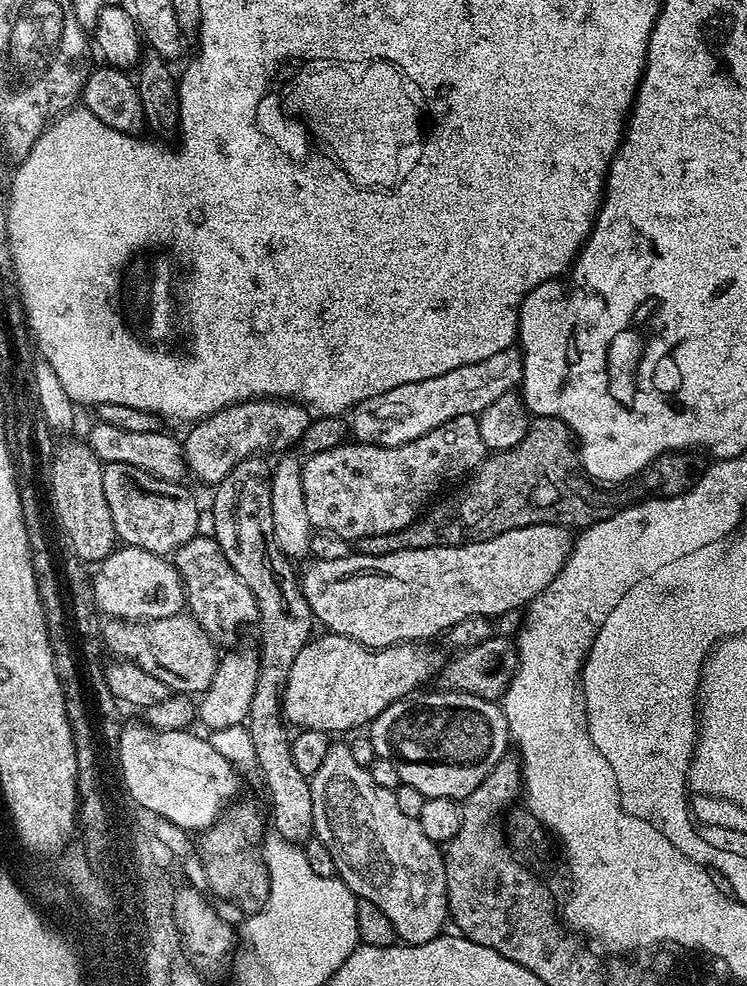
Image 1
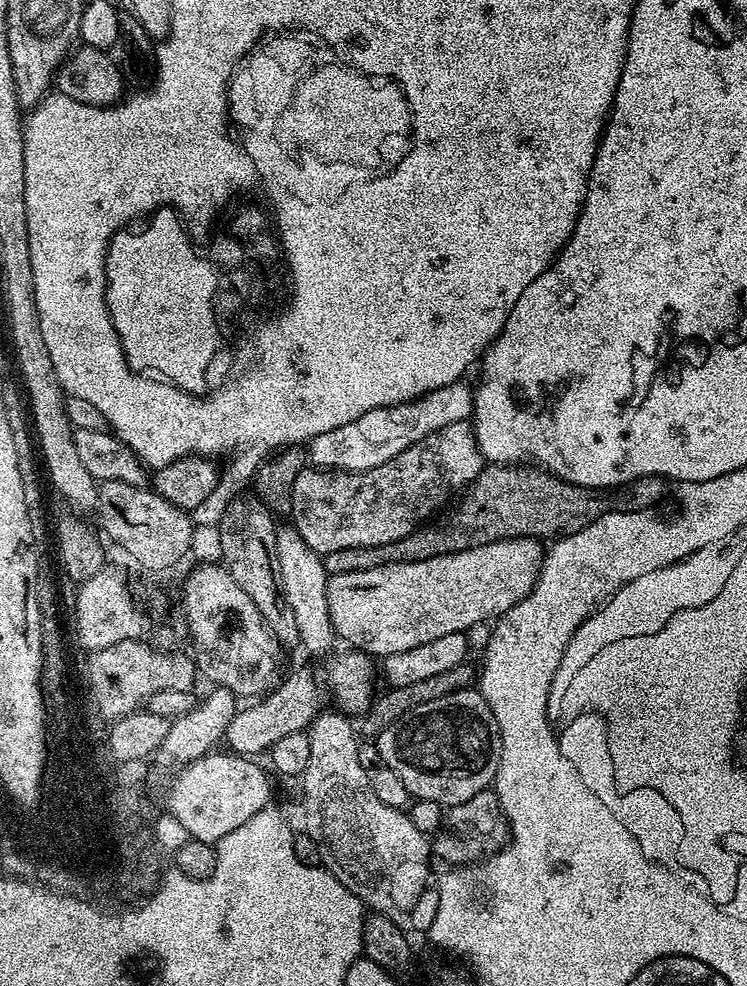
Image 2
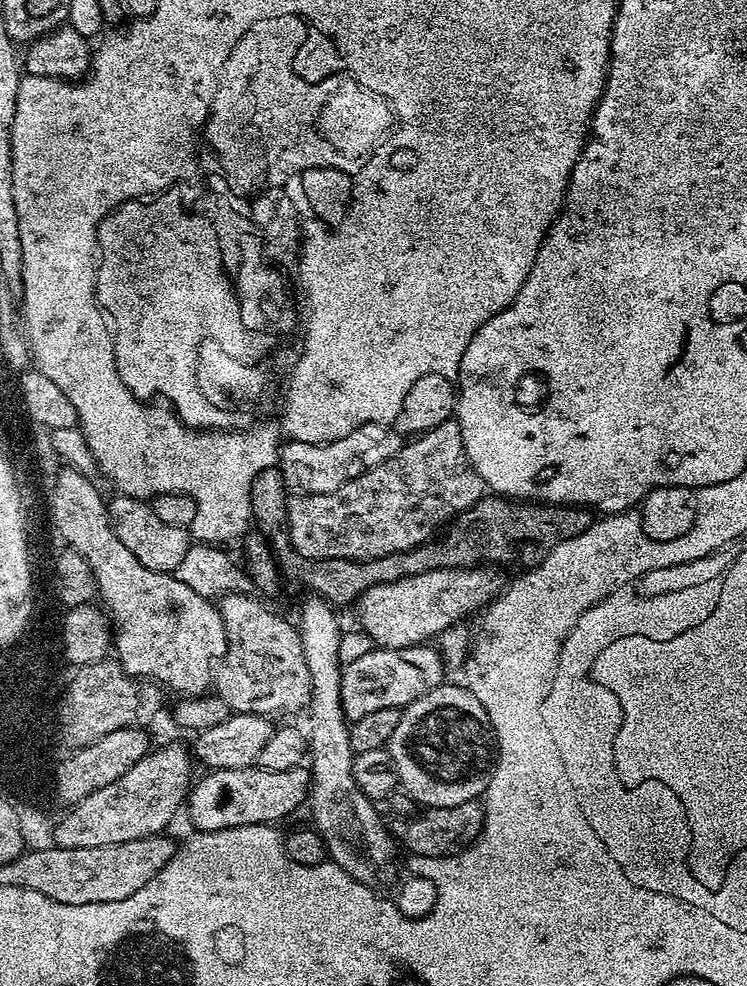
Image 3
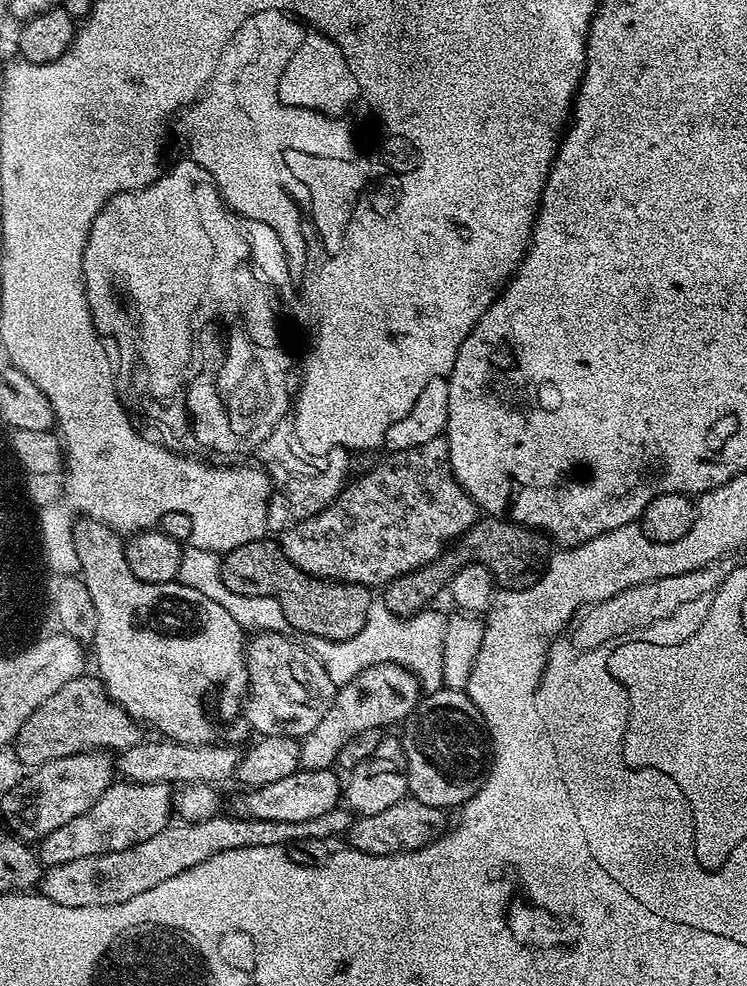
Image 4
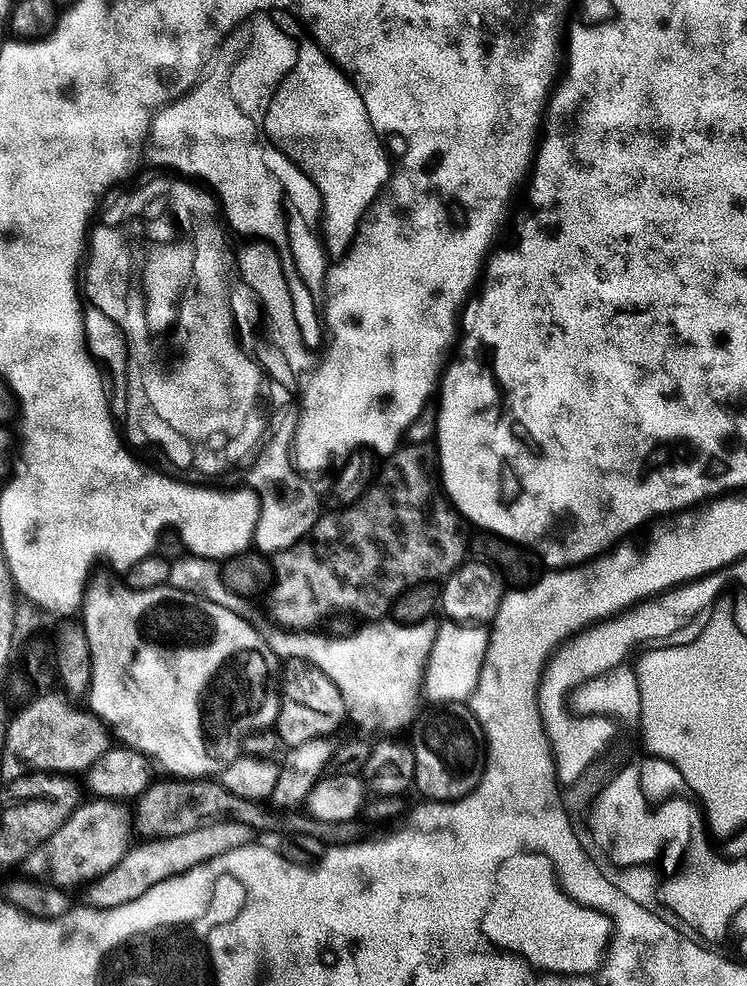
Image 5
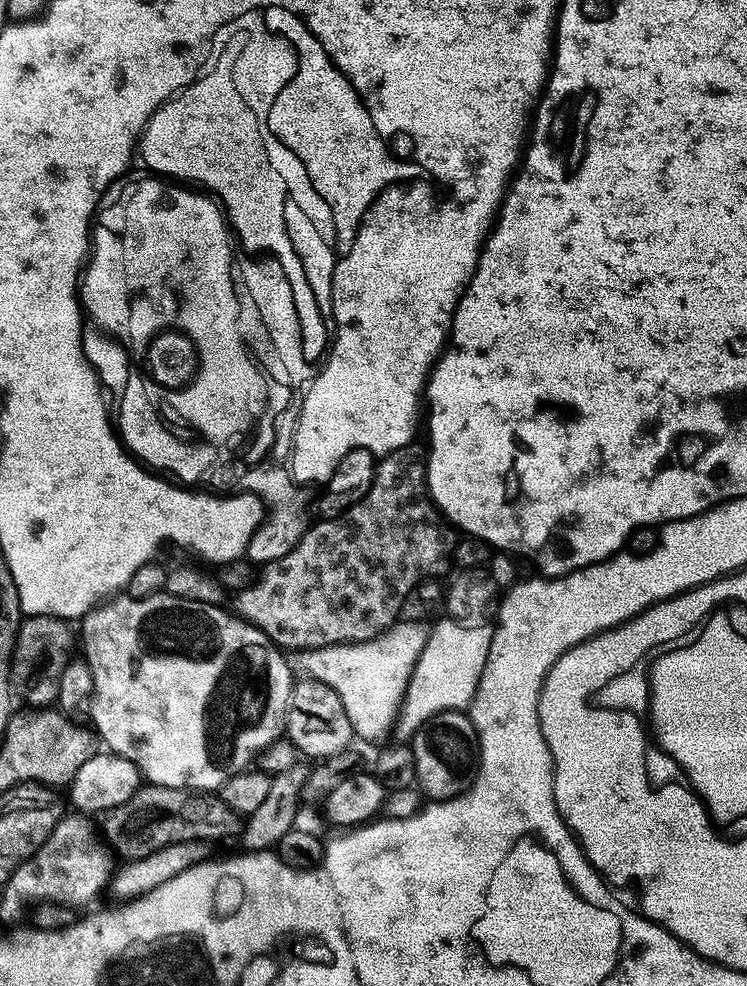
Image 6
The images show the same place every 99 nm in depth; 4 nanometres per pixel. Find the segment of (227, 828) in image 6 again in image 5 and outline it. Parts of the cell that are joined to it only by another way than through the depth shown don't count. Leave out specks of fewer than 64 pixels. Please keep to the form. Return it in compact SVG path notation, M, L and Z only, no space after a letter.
M166 778L157 779L148 785L148 789L138 798L140 814L136 816L136 828L141 837L155 838L157 836L173 836L187 834L189 830L198 830L198 826L210 826L214 822L233 820L246 822L254 830L265 828L272 832L282 820L271 807L258 800L238 798L238 794L230 794L226 786L216 778Z

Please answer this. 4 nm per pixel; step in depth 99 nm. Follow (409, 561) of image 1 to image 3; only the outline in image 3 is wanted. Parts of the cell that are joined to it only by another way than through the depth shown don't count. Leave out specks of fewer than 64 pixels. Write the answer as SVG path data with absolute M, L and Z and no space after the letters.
M492 566L443 568L442 570L426 570L422 574L414 574L410 578L401 580L381 580L369 584L361 591L364 593L356 604L356 616L361 624L359 627L377 648L409 648L415 644L431 641L439 637L440 633L445 632L447 628L464 622L471 612L478 611L479 613L487 609L502 588L500 576L496 572L499 571Z

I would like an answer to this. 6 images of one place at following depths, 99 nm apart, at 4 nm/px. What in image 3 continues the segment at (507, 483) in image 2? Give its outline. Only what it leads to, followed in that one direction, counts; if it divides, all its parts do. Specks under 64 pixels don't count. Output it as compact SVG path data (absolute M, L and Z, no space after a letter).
M486 494L451 521L443 534L405 552L388 554L386 558L374 560L343 560L342 558L307 560L306 557L296 553L292 544L284 544L284 548L280 548L280 557L276 562L287 579L289 576L290 579L296 580L301 576L312 587L311 591L321 600L339 606L344 600L344 583L347 580L352 584L367 586L381 580L410 578L426 570L473 568L483 564L492 566L512 564L519 556L526 566L525 569L531 570L542 563L544 555L554 550L554 546L566 542L566 538L574 538L582 534L582 530L589 528L592 523L594 523L594 516L587 508L521 502L495 494Z

